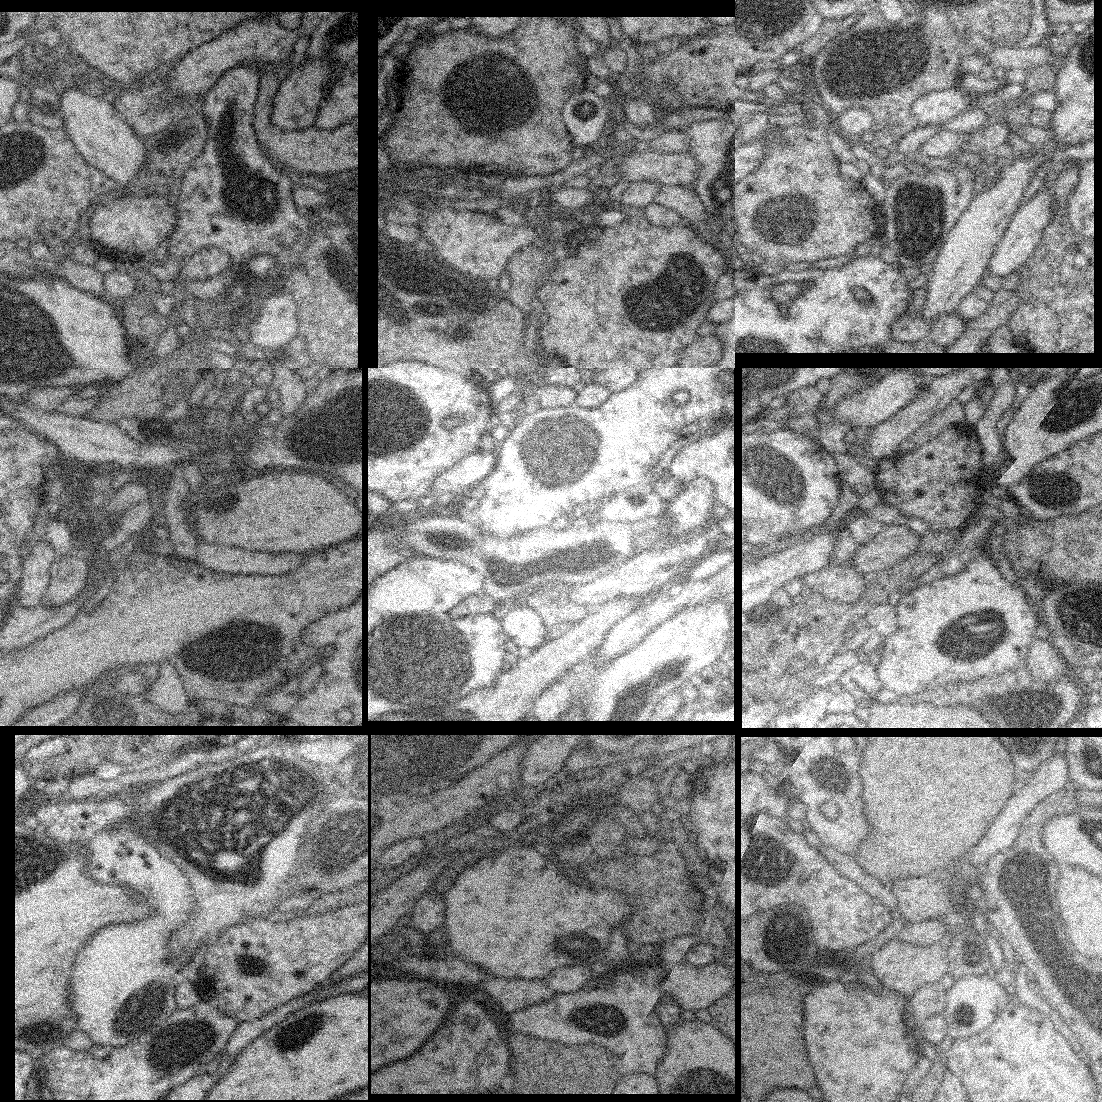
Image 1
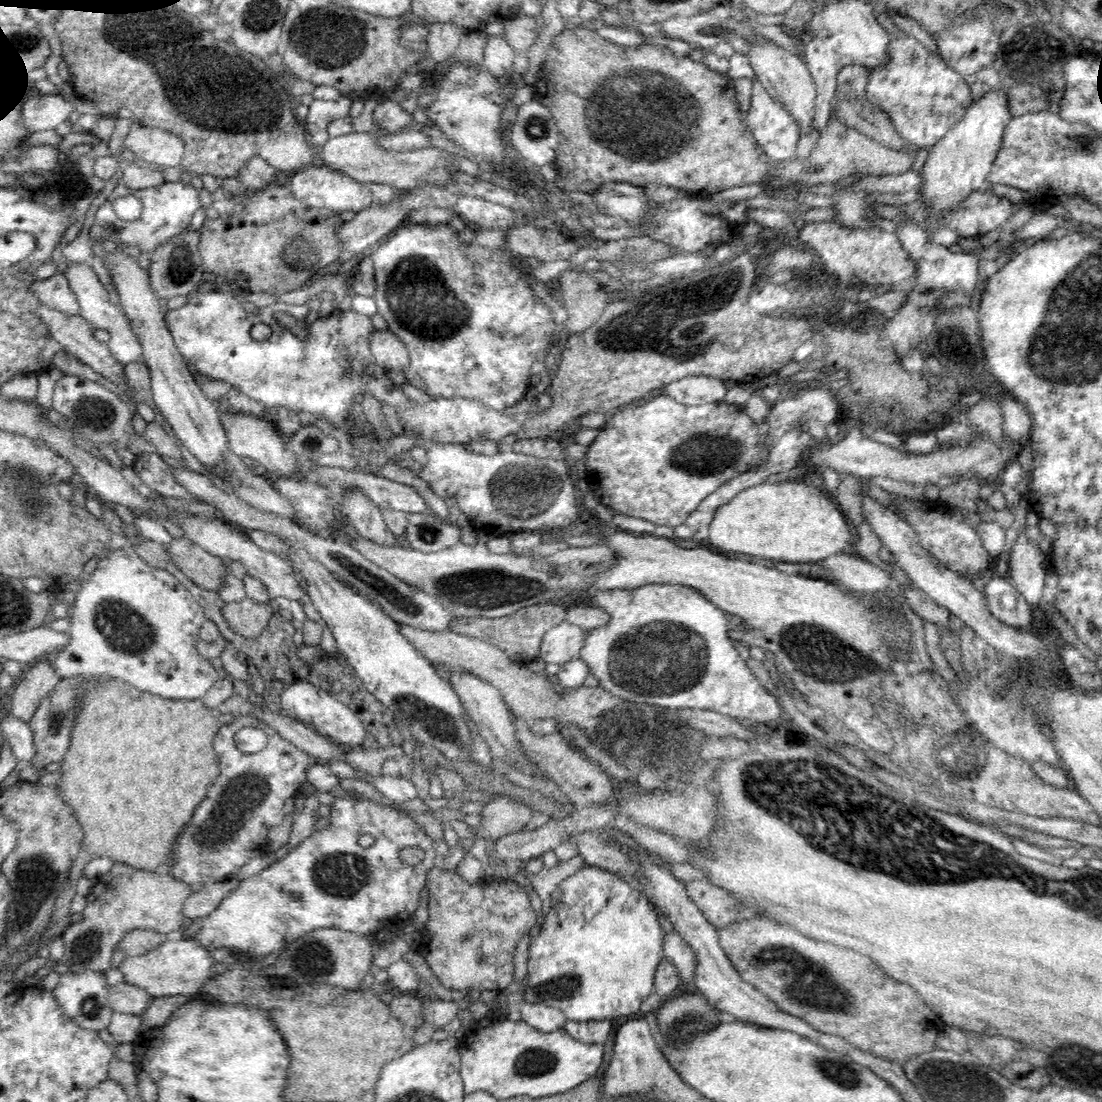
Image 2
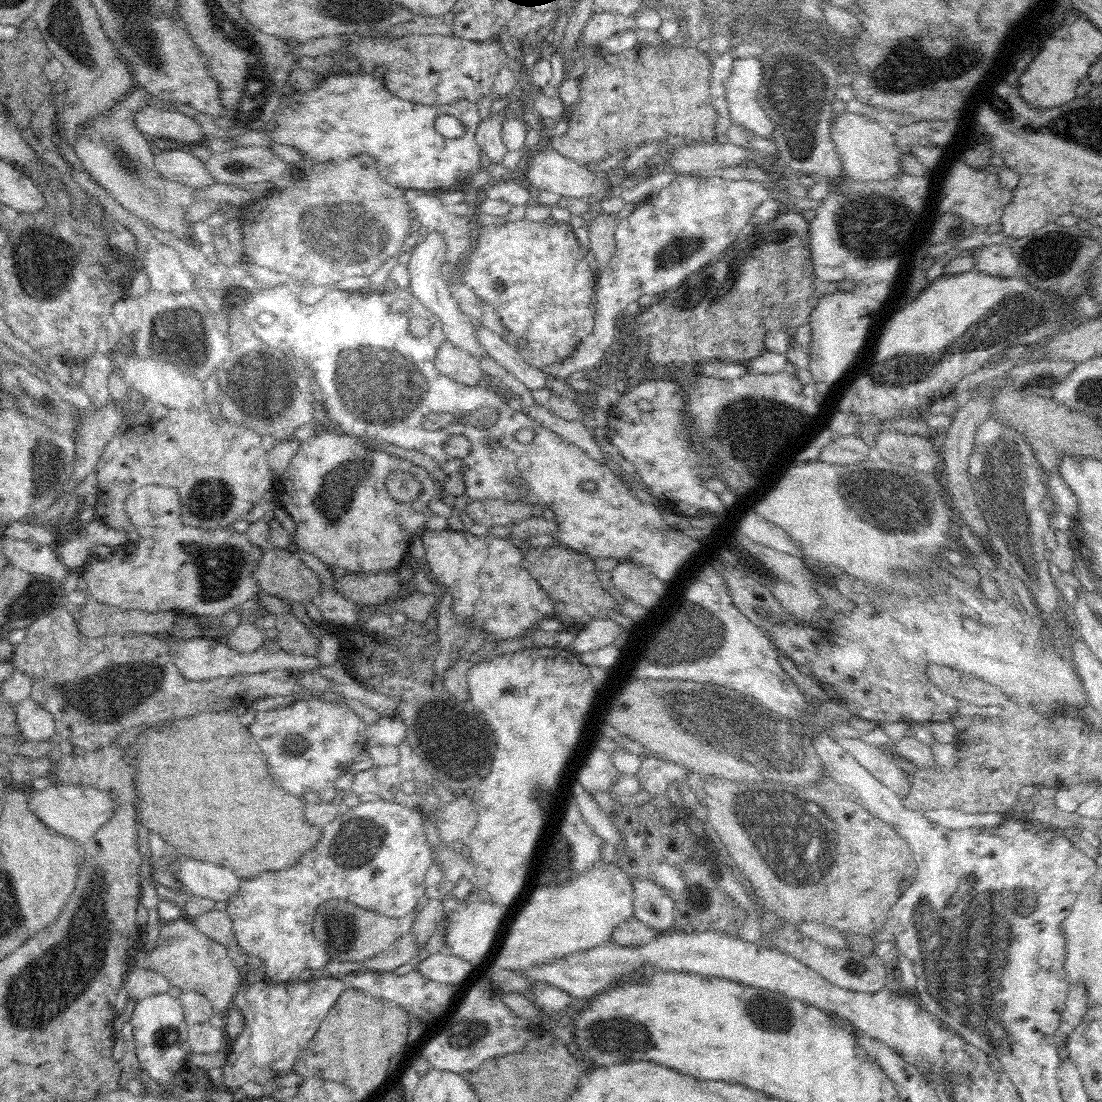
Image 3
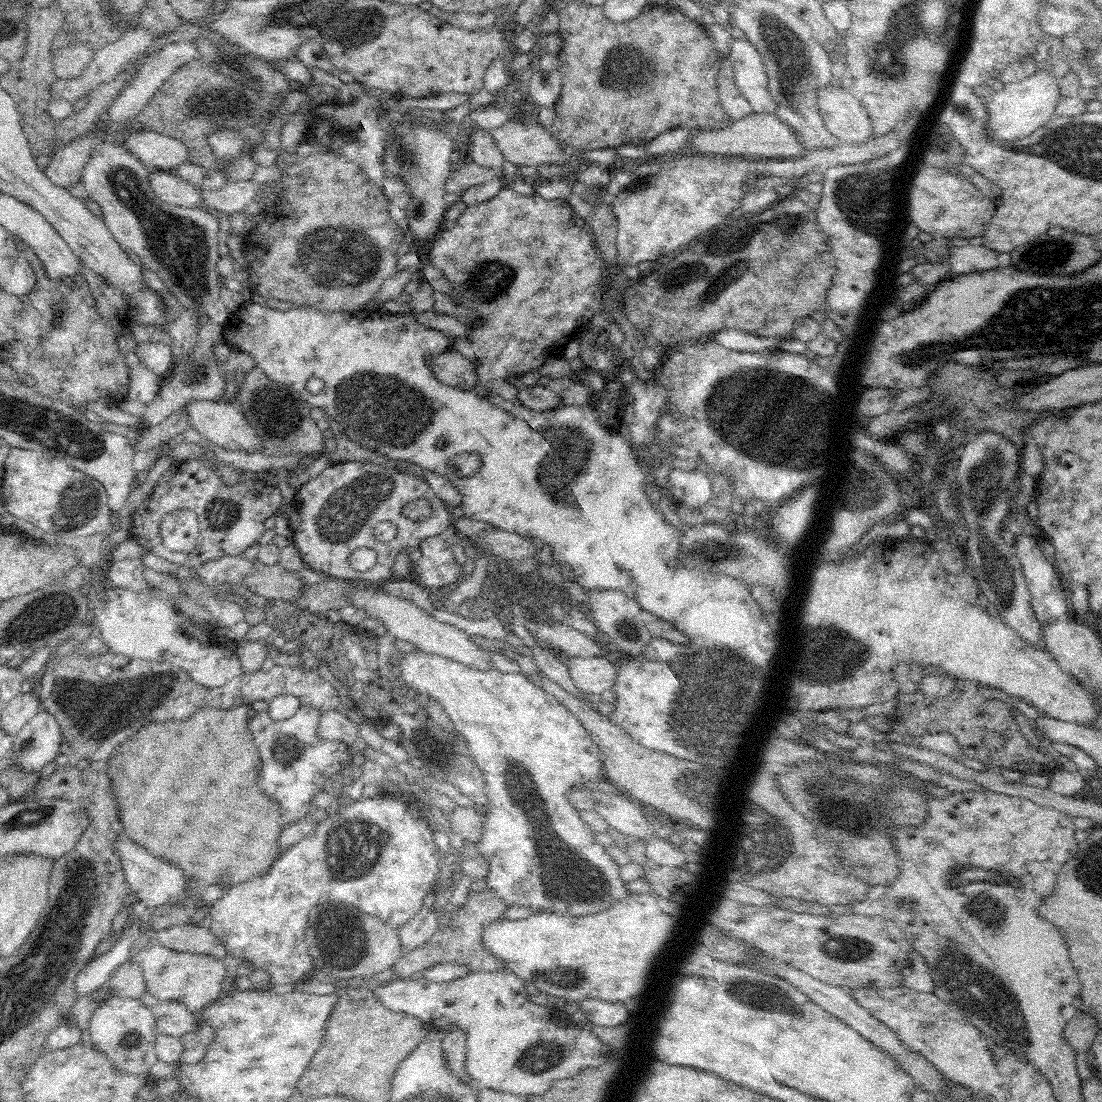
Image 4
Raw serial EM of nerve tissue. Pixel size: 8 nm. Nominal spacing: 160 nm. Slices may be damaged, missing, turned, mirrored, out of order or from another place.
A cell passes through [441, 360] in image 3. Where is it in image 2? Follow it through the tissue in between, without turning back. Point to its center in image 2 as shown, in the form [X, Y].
[388, 350]

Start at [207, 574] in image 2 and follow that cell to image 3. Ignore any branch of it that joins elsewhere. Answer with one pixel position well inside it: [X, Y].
[282, 575]

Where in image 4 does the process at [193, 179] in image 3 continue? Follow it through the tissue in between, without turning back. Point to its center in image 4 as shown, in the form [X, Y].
[168, 186]

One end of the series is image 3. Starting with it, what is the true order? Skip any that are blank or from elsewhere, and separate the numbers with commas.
3, 4, 1, 2

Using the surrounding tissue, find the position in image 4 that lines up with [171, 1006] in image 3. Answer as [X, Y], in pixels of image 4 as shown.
[132, 1022]

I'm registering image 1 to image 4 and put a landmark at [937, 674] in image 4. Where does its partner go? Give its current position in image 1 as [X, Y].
[130, 672]

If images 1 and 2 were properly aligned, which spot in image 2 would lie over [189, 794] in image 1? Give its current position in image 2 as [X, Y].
[914, 822]

